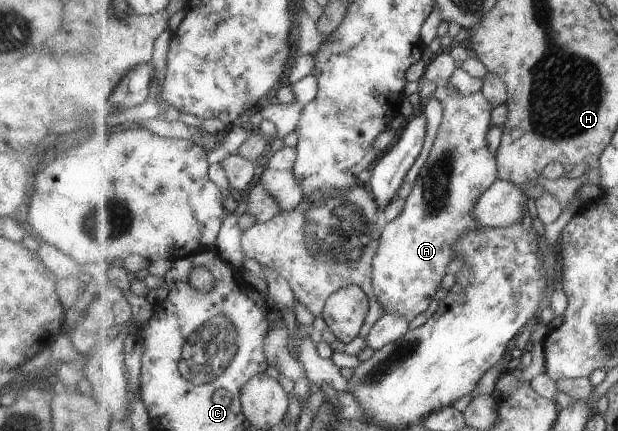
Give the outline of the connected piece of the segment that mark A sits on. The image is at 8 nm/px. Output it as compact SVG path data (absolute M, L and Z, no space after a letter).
M438 52L426 63L423 78L436 85L435 97L441 102L444 117L430 149L428 159L424 162L412 191L406 198L403 214L391 221L380 236L379 252L374 260L374 277L372 278L375 294L383 305L387 315L397 315L404 319L415 320L419 314L429 310L429 304L435 298L435 290L443 284L449 264L458 257L458 242L465 232L479 230L483 224L475 218L473 208L481 194L498 182L498 163L496 153L489 152L487 132L493 128L492 116L500 111L493 108L483 92L473 92L463 96L459 92L457 80L460 77L455 58L450 52Z

